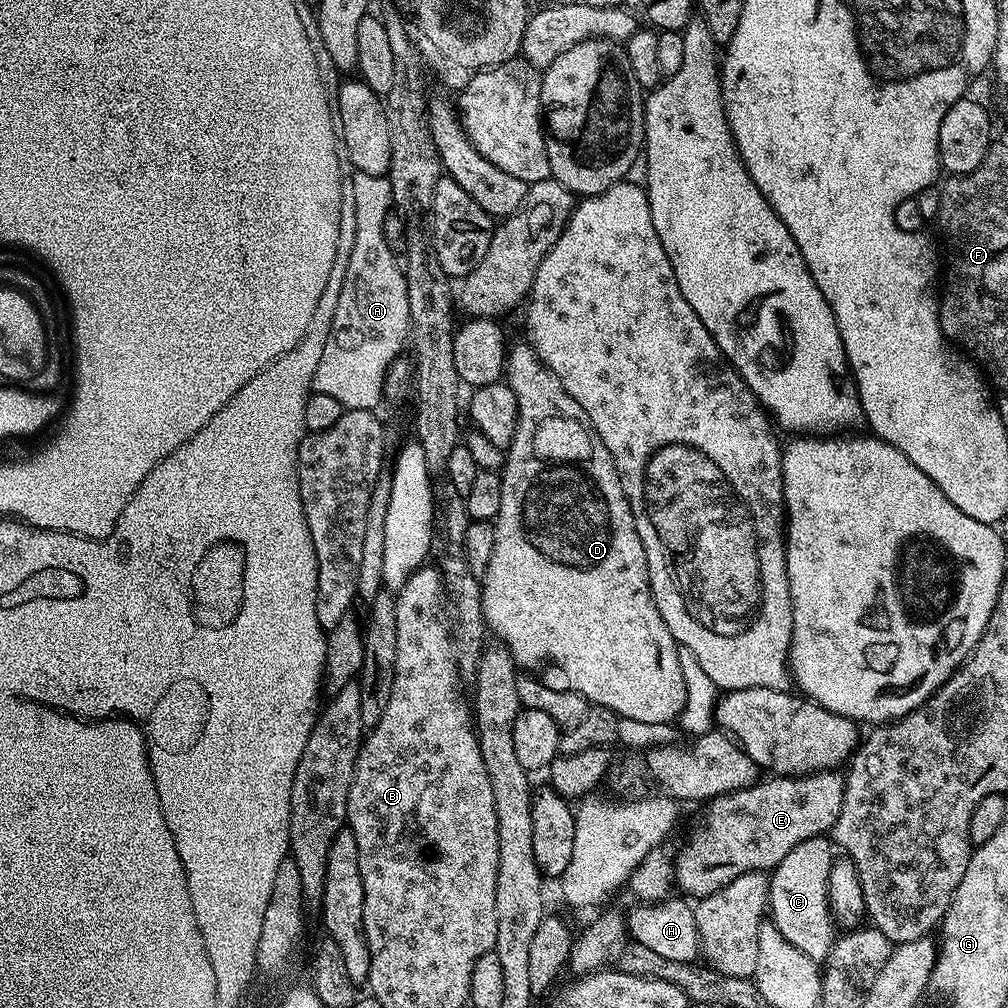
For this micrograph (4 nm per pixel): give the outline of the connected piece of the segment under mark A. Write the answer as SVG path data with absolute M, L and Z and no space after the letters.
M360 224L360 228L356 228L346 279L342 282L342 294L338 298L338 310L334 310L334 322L330 326L330 338L326 338L318 370L314 370L313 389L338 398L345 410L379 409L380 400L385 399L384 379L388 376L388 367L403 353L400 351L404 348L404 339L407 341L410 336L412 319L408 287L404 269L398 260L396 264L396 256L388 245L389 238L388 232L380 230L380 224Z

